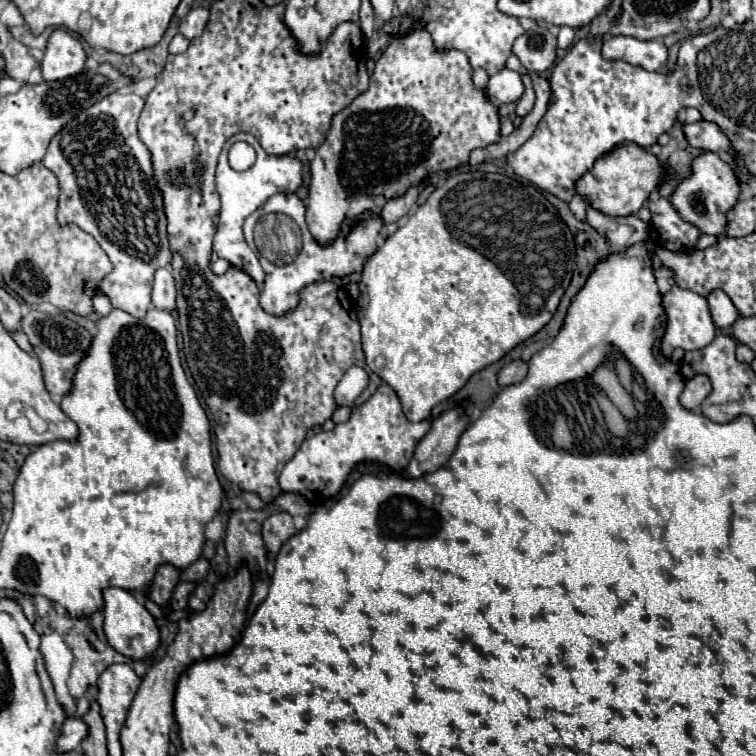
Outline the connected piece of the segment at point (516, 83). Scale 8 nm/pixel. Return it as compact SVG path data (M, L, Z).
M500 69L498 73L490 75L488 79L488 95L494 97L500 103L510 103L510 101L518 101L524 93L524 85L522 79L516 71L512 69Z

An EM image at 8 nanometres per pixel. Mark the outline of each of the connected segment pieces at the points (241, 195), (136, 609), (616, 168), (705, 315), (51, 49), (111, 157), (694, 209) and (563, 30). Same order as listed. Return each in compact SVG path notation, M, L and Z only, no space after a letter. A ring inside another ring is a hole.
M238 133L238 135L230 137L226 141L222 153L220 153L220 161L218 161L218 167L216 167L216 187L218 187L218 193L220 193L222 209L220 209L218 231L216 231L216 237L214 237L214 251L218 253L218 257L222 257L222 259L230 261L234 267L246 271L258 283L258 287L264 281L264 271L260 267L260 261L258 261L256 253L244 241L242 223L244 223L244 219L250 213L254 213L260 205L264 205L264 201L270 195L274 195L274 193L294 193L294 191L298 191L300 185L302 185L302 163L296 157L290 157L290 155L280 155L280 157L278 155L268 155L260 147L256 137L250 135L250 133ZM236 141L250 143L256 149L256 153L258 153L256 163L250 169L246 169L246 171L234 171L228 165L228 149Z
M108 587L102 593L104 597L104 633L108 643L122 655L132 657L132 659L144 659L146 655L152 655L158 645L160 645L160 631L156 627L154 617L150 615L150 611L136 601L136 597L120 587Z
M622 145L600 157L596 165L576 183L576 191L598 211L606 215L638 215L640 207L658 191L666 167L660 159L640 145Z
M674 285L664 295L662 305L664 305L664 311L668 315L668 329L666 329L664 337L662 337L662 353L666 357L670 357L676 347L692 351L692 349L702 349L702 347L712 343L712 339L716 337L716 325L712 321L710 311L708 311L706 297L702 297L702 295L694 293L694 291L684 291L684 289Z
M54 29L42 57L44 81L58 81L72 77L84 69L86 53L76 37L64 29Z
M112 93L98 101L96 105L84 109L78 117L68 121L52 139L42 163L56 173L62 193L58 205L58 223L74 223L86 233L90 233L102 249L108 253L114 271L110 271L98 285L98 289L110 299L112 307L124 309L136 317L144 317L150 309L152 277L160 265L170 263L170 247L166 237L166 217L162 207L160 191L152 177L152 161L146 145L138 139L136 123L144 109L144 99L134 93Z
M706 151L694 159L692 177L684 179L676 187L670 201L678 211L678 215L684 221L692 223L700 233L720 235L726 229L726 213L738 203L738 195L740 195L740 185L734 167L730 163L724 163L716 153Z
M568 25L560 27L560 33L558 33L558 47L560 47L560 49L566 49L566 47L570 47L572 43L574 43L574 29L568 27Z

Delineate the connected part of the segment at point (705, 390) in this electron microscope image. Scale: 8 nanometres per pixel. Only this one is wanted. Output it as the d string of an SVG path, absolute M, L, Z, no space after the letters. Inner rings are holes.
M694 375L692 379L686 381L686 387L680 395L680 403L690 411L698 411L700 403L704 401L704 397L708 397L710 391L712 391L710 379L706 375Z

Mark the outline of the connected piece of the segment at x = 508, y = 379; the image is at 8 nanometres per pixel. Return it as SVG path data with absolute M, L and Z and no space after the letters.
M516 359L512 363L508 363L506 367L502 367L502 371L498 373L498 383L502 387L506 385L514 385L514 383L520 383L528 373L528 363L522 361L522 359Z

